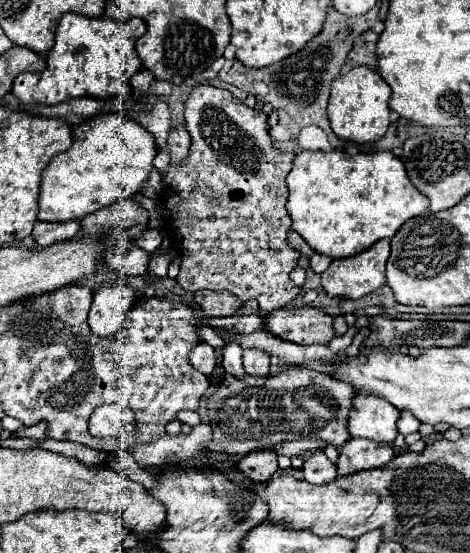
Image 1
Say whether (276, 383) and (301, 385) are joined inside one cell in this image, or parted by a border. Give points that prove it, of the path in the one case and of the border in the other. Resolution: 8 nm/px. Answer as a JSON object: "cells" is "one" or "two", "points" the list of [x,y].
{"cells":"one","points":[[289,382]]}

